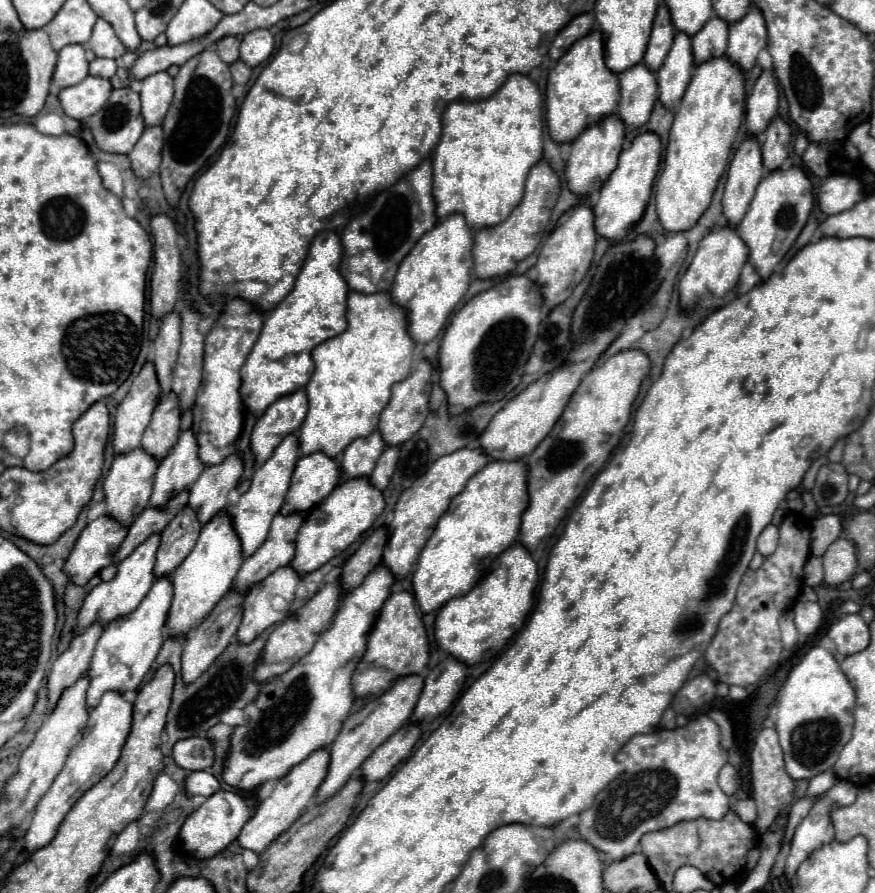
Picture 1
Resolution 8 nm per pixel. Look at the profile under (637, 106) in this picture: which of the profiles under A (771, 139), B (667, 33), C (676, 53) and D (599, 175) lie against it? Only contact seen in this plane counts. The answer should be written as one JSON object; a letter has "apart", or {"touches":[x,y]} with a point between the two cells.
{"A":"apart","B":{"touches":[647,67]},"C":{"touches":[657,86]},"D":{"touches":[621,122]}}

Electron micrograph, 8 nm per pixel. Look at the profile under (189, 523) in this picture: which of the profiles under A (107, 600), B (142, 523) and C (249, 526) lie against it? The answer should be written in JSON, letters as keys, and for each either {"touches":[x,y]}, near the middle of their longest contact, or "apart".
{"A":{"touches":[155,556]},"B":{"touches":[172,518]},"C":"apart"}

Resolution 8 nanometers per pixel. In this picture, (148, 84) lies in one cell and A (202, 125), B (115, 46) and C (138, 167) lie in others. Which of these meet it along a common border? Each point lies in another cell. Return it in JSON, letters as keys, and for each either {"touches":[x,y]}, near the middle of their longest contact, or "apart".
{"A":{"touches":[171,101]},"B":"apart","C":{"touches":[153,125]}}

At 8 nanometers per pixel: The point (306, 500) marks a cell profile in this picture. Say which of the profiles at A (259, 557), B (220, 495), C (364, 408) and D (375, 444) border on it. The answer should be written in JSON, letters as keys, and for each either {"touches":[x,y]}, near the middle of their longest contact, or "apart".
{"A":{"touches":[291,513]},"B":"apart","C":{"touches":[321,452]},"D":{"touches":[339,469]}}

